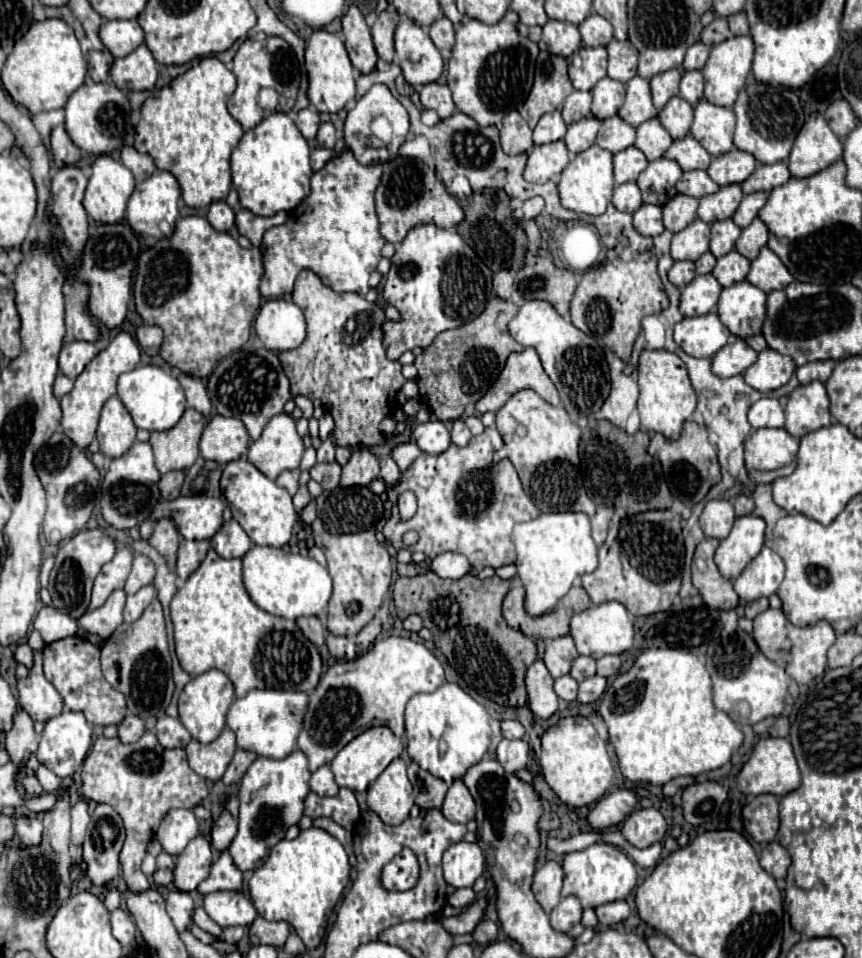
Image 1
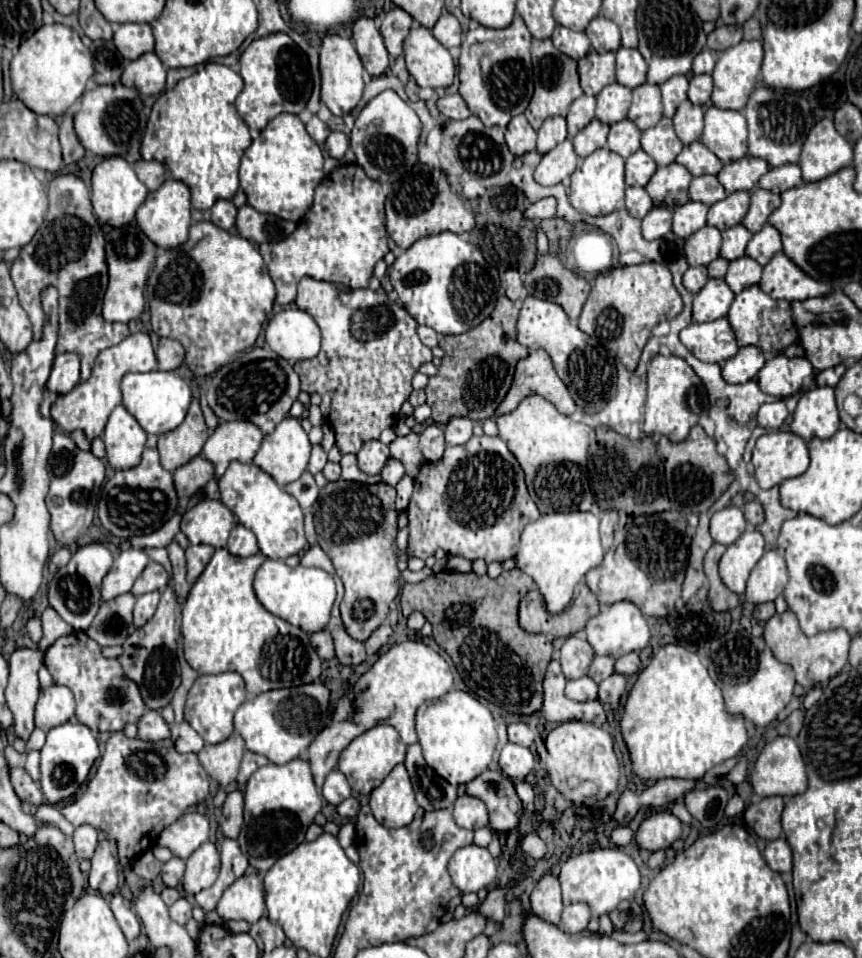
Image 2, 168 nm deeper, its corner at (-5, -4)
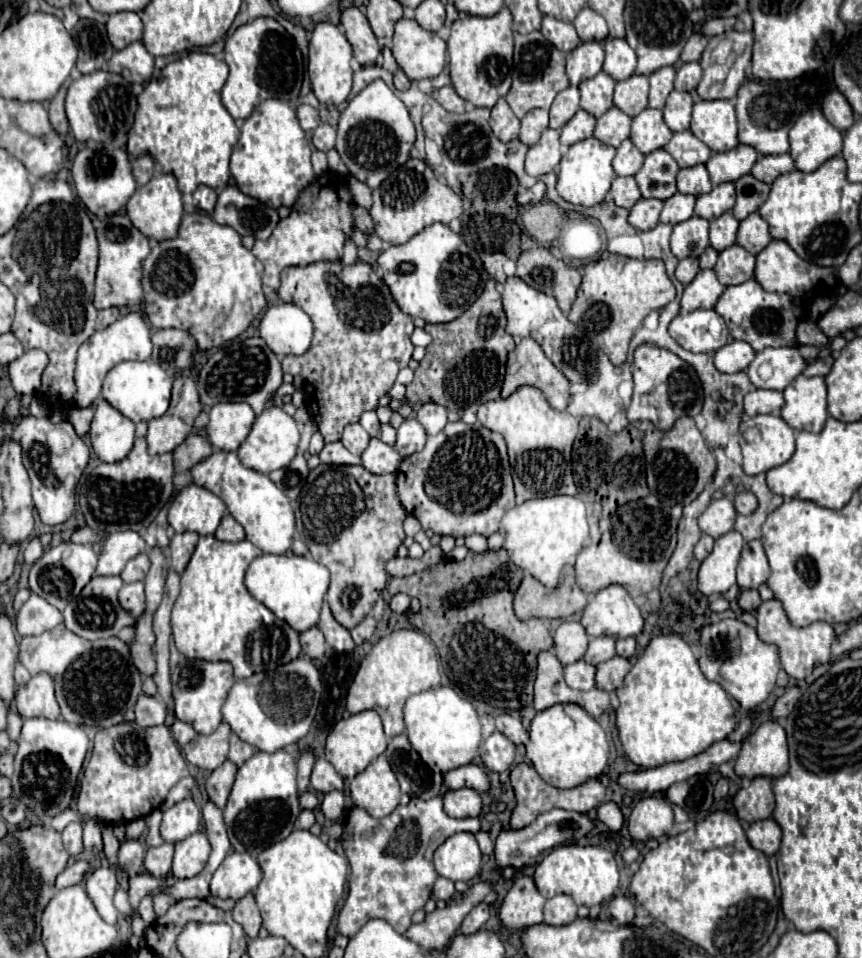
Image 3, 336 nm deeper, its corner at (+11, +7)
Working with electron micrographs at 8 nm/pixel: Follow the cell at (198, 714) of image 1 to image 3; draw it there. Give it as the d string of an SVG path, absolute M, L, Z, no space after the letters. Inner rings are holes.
M182 660L172 672L172 696L176 718L194 726L198 734L212 734L222 722L222 704L228 690L236 682L232 666L228 662L208 662L208 660Z

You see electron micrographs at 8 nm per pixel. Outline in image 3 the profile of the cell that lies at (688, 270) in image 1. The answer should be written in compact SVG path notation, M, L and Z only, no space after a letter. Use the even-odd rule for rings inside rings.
M684 258L678 262L676 266L676 278L682 282L682 284L688 284L694 280L698 272L698 260L696 258Z

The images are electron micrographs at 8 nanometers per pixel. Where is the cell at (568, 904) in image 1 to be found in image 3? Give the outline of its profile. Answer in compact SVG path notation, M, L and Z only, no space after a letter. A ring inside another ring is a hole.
M554 896L546 900L544 906L544 922L552 926L564 926L570 924L576 918L576 904L570 896Z

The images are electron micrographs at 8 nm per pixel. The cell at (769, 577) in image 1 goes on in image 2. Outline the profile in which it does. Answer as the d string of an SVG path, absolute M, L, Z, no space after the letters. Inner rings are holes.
M766 551L750 573L744 597L754 605L774 601L784 591L786 583L788 571L784 557L778 551Z

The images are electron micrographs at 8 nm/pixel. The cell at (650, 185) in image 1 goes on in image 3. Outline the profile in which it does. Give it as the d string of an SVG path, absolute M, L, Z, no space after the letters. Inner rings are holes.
M654 150L646 156L642 168L634 176L642 198L658 198L666 200L676 194L676 174L678 174L676 160L666 150Z

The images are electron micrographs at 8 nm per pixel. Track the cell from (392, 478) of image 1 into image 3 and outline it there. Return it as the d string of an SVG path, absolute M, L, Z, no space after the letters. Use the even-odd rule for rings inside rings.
M372 438L368 448L362 452L362 466L372 474L388 474L398 472L402 456L394 450L394 446L384 444L380 438Z

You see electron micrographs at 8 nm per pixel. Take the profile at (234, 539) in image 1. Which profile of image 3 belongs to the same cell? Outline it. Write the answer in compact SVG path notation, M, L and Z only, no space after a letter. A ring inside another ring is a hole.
M226 514L216 530L216 538L224 540L224 542L240 542L246 536L244 536L244 528L230 514Z

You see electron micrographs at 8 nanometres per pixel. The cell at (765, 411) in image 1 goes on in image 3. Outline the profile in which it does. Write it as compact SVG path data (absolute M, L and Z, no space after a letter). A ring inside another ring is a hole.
M752 390L744 396L744 410L748 416L778 412L784 404L782 392L776 390Z

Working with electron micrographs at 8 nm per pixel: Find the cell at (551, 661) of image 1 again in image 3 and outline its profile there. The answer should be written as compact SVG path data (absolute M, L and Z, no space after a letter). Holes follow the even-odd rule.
M562 622L554 632L556 658L566 666L578 662L588 646L586 630L580 622Z

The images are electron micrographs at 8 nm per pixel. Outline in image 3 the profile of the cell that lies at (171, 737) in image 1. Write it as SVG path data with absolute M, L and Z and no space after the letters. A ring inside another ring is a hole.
M174 720L174 722L170 724L170 732L172 732L172 738L174 738L180 746L186 746L186 744L196 736L194 728L192 728L190 724L186 724L186 722L180 722L180 720Z

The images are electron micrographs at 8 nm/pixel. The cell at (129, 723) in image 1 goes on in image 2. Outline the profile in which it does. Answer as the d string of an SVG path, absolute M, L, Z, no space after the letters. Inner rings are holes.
M148 709L138 721L138 739L144 741L162 741L170 737L170 725L162 719L160 711Z

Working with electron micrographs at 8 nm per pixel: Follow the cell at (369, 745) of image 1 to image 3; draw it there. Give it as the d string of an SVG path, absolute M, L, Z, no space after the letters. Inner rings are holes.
M366 710L366 712L358 712L358 714L352 714L352 716L340 720L332 728L332 732L328 734L328 740L326 740L326 760L336 768L336 772L342 778L352 780L376 756L380 756L386 750L386 746L388 746L388 738L382 730L382 720L380 720L378 712Z

